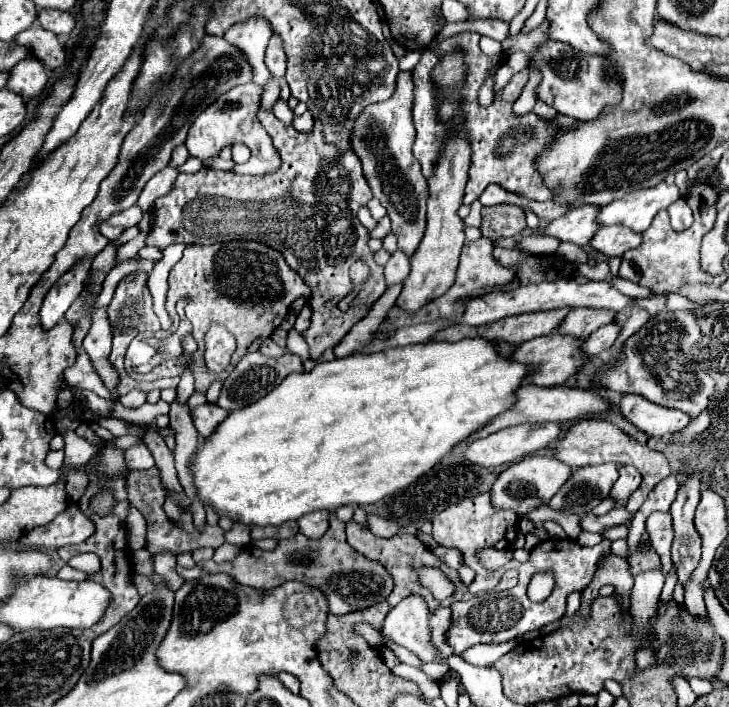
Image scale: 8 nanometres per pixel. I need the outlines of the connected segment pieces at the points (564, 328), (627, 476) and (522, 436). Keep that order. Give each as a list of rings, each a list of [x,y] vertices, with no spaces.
[[[573,308],[563,322],[559,324],[559,334],[567,334],[573,338],[587,338],[597,328],[613,322],[615,312],[611,310],[593,310],[593,308]]]
[[[619,466],[619,478],[611,490],[611,496],[617,500],[617,508],[625,506],[629,494],[641,484],[641,474],[635,466]]]
[[[523,424],[513,428],[503,428],[487,438],[475,440],[465,456],[479,466],[499,466],[515,464],[525,456],[535,454],[537,450],[555,442],[561,434],[559,424]]]

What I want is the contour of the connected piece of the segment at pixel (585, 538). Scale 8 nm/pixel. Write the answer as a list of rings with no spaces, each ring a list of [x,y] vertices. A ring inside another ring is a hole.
[[[582,531],[577,537],[577,543],[582,546],[591,547],[601,542],[602,536],[599,533]]]

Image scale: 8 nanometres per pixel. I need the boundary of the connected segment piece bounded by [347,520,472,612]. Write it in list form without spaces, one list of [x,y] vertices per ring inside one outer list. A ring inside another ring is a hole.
[[[349,520],[349,522],[347,522],[347,542],[349,542],[357,552],[361,552],[365,558],[375,560],[375,562],[381,562],[381,564],[391,572],[393,582],[395,582],[395,588],[393,588],[393,592],[391,592],[389,598],[387,598],[387,600],[389,600],[389,606],[399,604],[399,602],[401,602],[405,596],[409,596],[409,594],[421,594],[421,596],[427,600],[429,610],[433,612],[437,606],[451,606],[455,600],[469,600],[472,598],[468,587],[465,586],[465,584],[461,584],[457,572],[455,572],[453,568],[445,566],[437,556],[433,556],[433,554],[425,548],[425,544],[423,544],[421,540],[417,540],[417,536],[413,536],[413,534],[401,534],[401,536],[397,534],[397,536],[393,536],[393,538],[377,538],[377,536],[373,536],[369,530],[361,528],[361,524],[357,524],[355,520]],[[421,566],[439,568],[439,570],[455,584],[455,592],[451,594],[451,598],[445,598],[445,600],[435,600],[435,598],[433,598],[433,594],[419,582],[419,578],[417,578],[417,574],[415,574],[415,570],[421,568]]]

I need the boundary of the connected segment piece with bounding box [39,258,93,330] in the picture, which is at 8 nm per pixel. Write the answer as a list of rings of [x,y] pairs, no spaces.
[[[79,260],[79,264],[75,264],[71,270],[67,270],[67,274],[63,274],[47,292],[43,306],[41,306],[41,324],[45,330],[53,328],[63,314],[67,312],[67,308],[71,306],[71,302],[79,296],[79,290],[83,288],[83,282],[87,280],[87,270],[91,268],[93,260]]]

